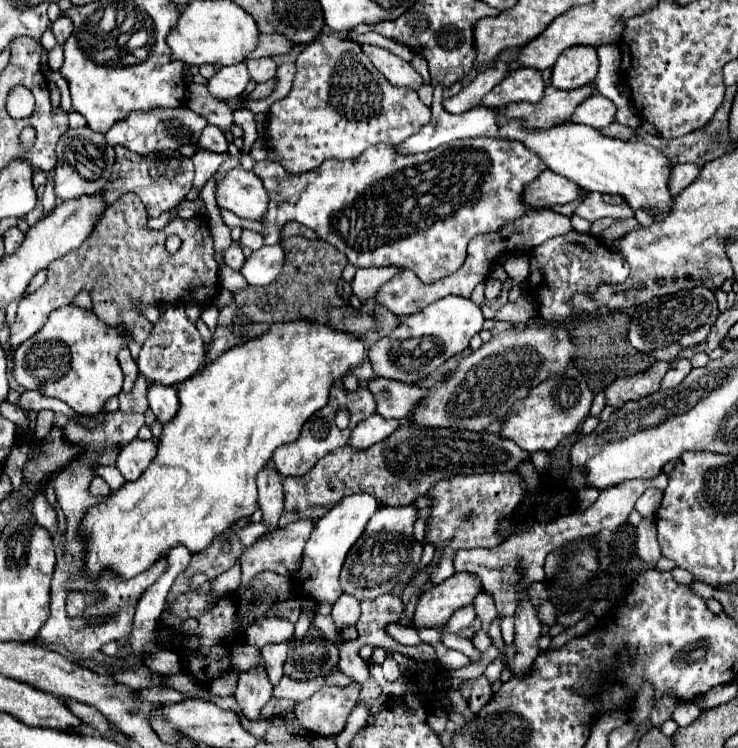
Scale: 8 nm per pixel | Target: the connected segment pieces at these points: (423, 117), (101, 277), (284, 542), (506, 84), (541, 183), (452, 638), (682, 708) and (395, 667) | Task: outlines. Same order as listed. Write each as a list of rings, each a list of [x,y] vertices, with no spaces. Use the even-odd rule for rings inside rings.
[[[323,33],[323,35],[319,35],[313,43],[309,43],[309,45],[303,49],[303,53],[297,57],[297,75],[295,75],[295,81],[293,81],[293,87],[291,87],[289,95],[283,97],[283,99],[279,99],[279,101],[275,101],[275,103],[271,105],[271,109],[269,109],[269,113],[267,113],[267,143],[275,149],[277,161],[279,161],[289,173],[299,175],[299,173],[307,173],[307,171],[317,169],[323,161],[327,161],[327,159],[331,159],[331,157],[335,157],[335,159],[355,159],[355,157],[359,157],[359,155],[361,155],[367,147],[371,147],[371,145],[377,145],[377,143],[391,143],[391,145],[397,145],[397,143],[405,141],[409,135],[417,133],[425,123],[429,123],[429,119],[431,119],[431,109],[417,97],[417,93],[415,93],[415,91],[409,91],[409,89],[405,89],[405,87],[393,87],[393,85],[373,67],[373,63],[369,61],[369,57],[361,51],[359,43],[355,43],[355,41],[347,39],[347,37],[341,37],[341,35],[337,35],[337,33],[329,33],[329,35]]]
[[[125,193],[117,203],[107,207],[85,243],[77,251],[55,259],[49,265],[47,283],[33,295],[27,295],[19,301],[17,319],[11,325],[9,345],[17,349],[23,341],[41,329],[45,317],[53,309],[73,303],[81,291],[89,293],[93,301],[93,313],[101,321],[105,321],[109,327],[123,323],[129,339],[137,343],[145,343],[151,333],[151,323],[137,311],[135,301],[141,301],[143,305],[181,301],[207,307],[219,289],[219,265],[215,261],[213,237],[209,227],[203,223],[203,217],[193,217],[189,221],[173,219],[161,231],[149,231],[145,221],[145,207],[133,193]],[[169,233],[179,235],[183,241],[175,255],[169,255],[165,249]]]
[[[301,519],[297,523],[291,523],[287,527],[279,527],[277,531],[263,535],[251,547],[247,547],[239,557],[239,565],[241,565],[241,571],[243,571],[241,585],[247,585],[261,571],[273,571],[273,573],[291,577],[299,569],[299,563],[301,563],[301,557],[303,557],[303,547],[305,547],[305,543],[307,543],[307,539],[313,531],[313,525],[315,523],[309,521],[309,519]]]
[[[515,69],[483,97],[483,105],[489,109],[503,109],[505,105],[519,101],[537,103],[537,99],[543,97],[543,89],[545,83],[539,69]]]
[[[545,169],[535,179],[535,183],[529,183],[529,191],[525,191],[525,203],[529,203],[529,207],[549,209],[555,205],[565,205],[575,201],[579,193],[581,189],[575,183]]]
[[[448,633],[442,635],[441,641],[444,646],[465,654],[469,659],[471,659],[471,661],[479,661],[479,659],[481,659],[481,653],[475,651],[475,647],[473,647],[470,640]]]
[[[681,703],[681,705],[673,711],[671,719],[677,721],[679,727],[683,727],[683,725],[691,725],[701,713],[703,713],[703,709],[701,709],[699,705],[695,705],[695,703]]]
[[[391,656],[386,657],[382,664],[382,670],[384,677],[389,682],[394,682],[402,675],[398,663]]]

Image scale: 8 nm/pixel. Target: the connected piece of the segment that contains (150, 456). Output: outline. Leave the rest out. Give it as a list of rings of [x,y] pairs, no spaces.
[[[133,439],[131,443],[121,447],[115,467],[121,471],[125,481],[135,481],[155,459],[155,453],[157,453],[157,445],[153,441]]]

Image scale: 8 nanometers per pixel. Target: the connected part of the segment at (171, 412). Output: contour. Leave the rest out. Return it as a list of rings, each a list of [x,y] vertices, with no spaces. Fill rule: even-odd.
[[[151,383],[149,389],[147,389],[147,399],[149,399],[151,411],[155,413],[155,417],[161,423],[167,423],[169,419],[175,417],[177,407],[179,407],[175,387],[165,387],[161,383]]]

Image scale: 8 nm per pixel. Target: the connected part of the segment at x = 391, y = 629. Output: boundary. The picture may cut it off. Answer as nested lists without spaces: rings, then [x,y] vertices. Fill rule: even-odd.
[[[389,624],[386,631],[399,643],[405,646],[417,646],[422,643],[413,627],[403,627],[399,624]]]

